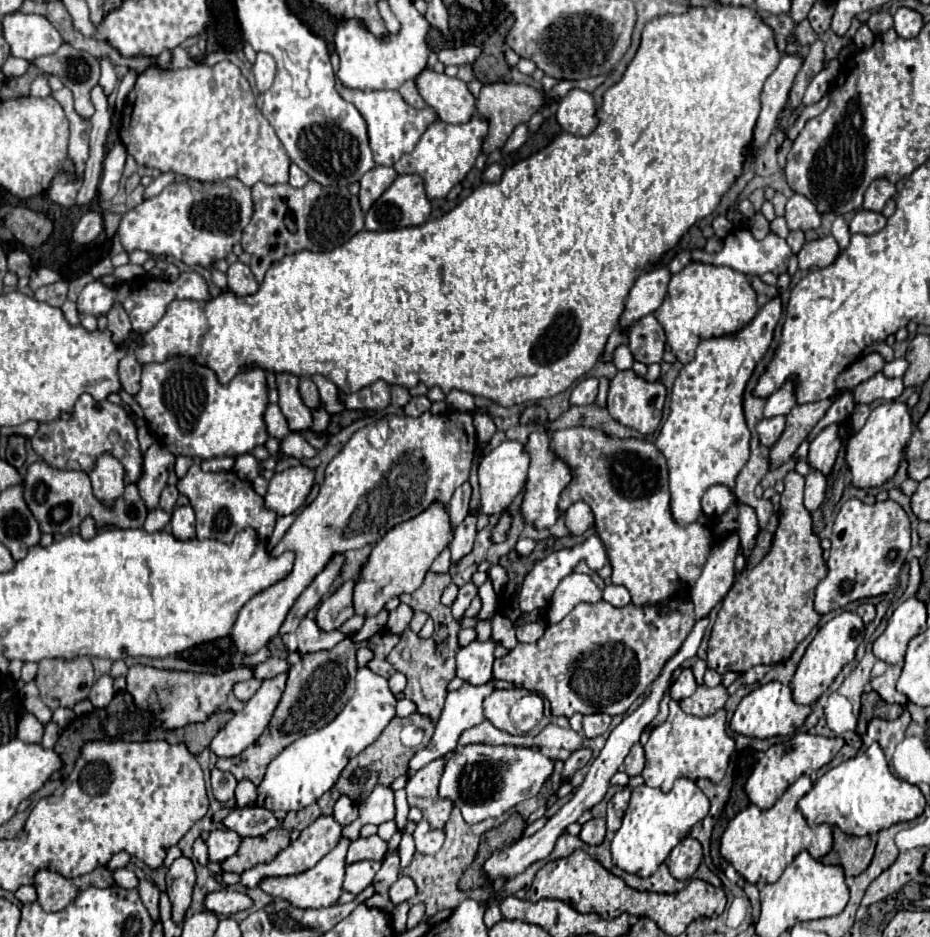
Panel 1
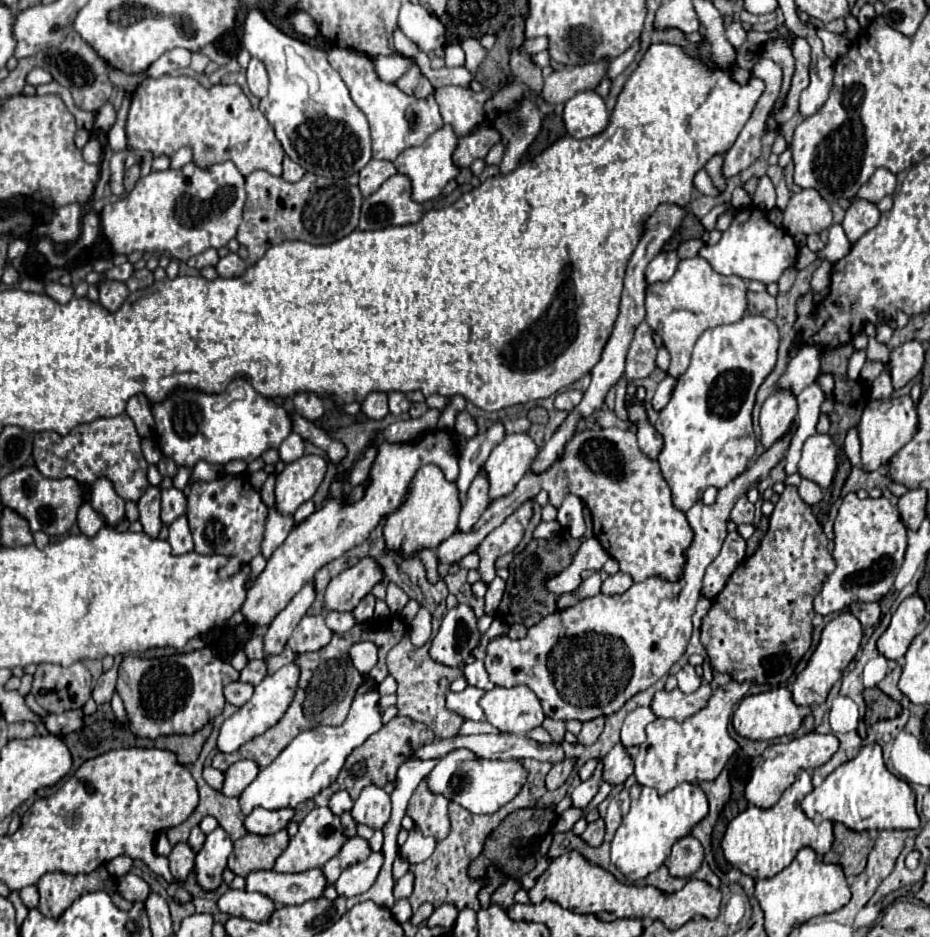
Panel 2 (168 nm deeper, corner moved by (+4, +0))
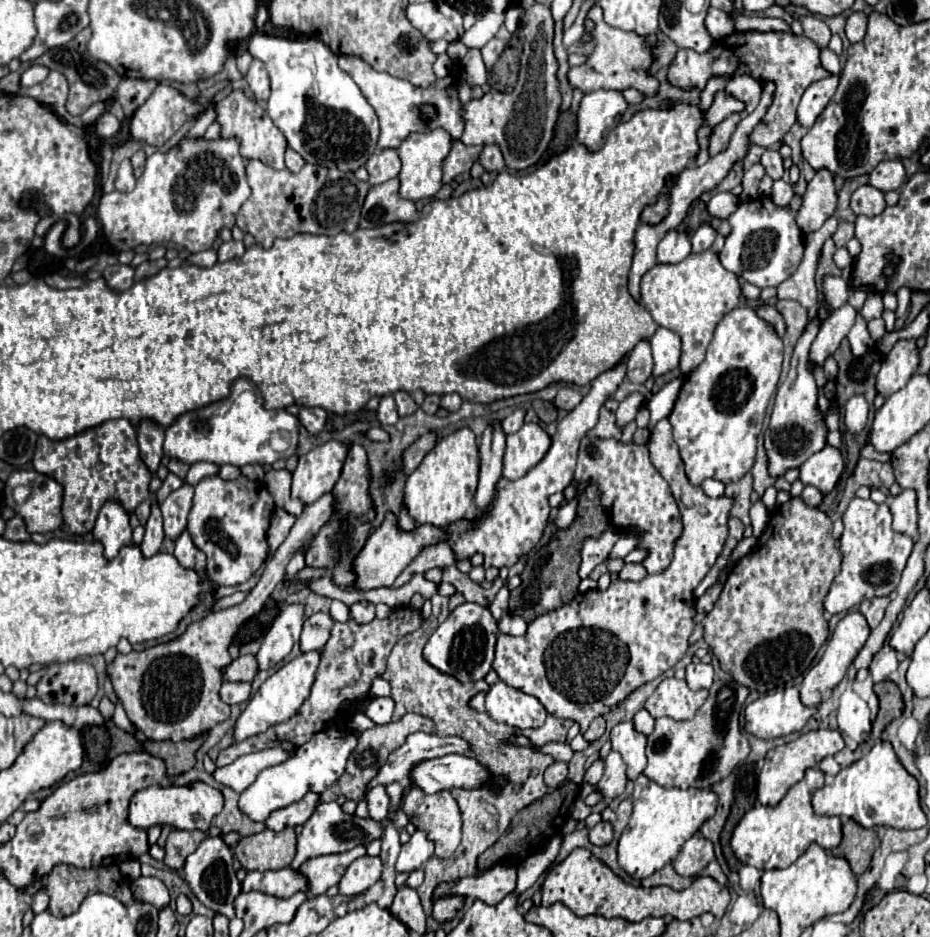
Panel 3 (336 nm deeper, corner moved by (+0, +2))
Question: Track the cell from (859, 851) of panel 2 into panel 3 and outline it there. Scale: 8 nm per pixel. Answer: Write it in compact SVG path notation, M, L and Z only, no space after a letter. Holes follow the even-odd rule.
M846 820L844 824L844 838L842 844L836 848L838 856L844 856L850 862L854 874L862 874L876 848L876 832L864 830L854 820Z

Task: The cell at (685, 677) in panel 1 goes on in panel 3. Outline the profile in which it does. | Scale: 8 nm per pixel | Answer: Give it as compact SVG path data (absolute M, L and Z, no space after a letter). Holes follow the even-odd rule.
M692 662L686 666L686 682L692 690L700 690L700 688L710 688L712 686L712 664L704 664L704 662Z

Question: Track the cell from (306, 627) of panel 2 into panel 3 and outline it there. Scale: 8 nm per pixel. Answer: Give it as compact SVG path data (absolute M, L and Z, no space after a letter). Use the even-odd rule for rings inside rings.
M318 612L306 618L304 628L302 628L302 638L300 638L302 652L322 650L330 638L332 626L334 626L334 620L330 618L330 614L324 614L324 612Z

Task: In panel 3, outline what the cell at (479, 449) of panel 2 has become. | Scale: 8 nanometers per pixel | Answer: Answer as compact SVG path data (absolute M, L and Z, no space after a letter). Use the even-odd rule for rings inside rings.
M514 410L508 418L504 418L504 420L502 420L502 430L506 432L506 436L518 432L520 426L524 424L522 420L524 420L524 410Z

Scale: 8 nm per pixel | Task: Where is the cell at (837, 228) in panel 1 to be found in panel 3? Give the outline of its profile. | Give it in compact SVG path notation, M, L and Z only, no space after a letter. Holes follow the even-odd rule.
M838 248L838 250L834 252L834 262L836 262L836 266L838 266L840 270L844 270L844 268L848 268L848 266L852 264L852 256L850 256L850 252L848 252L846 248Z

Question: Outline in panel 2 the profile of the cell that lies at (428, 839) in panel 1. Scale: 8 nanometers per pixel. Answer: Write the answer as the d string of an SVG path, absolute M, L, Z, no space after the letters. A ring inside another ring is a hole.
M416 826L410 830L408 840L400 846L400 856L408 860L408 864L424 862L436 848L436 840L432 836L424 836Z

